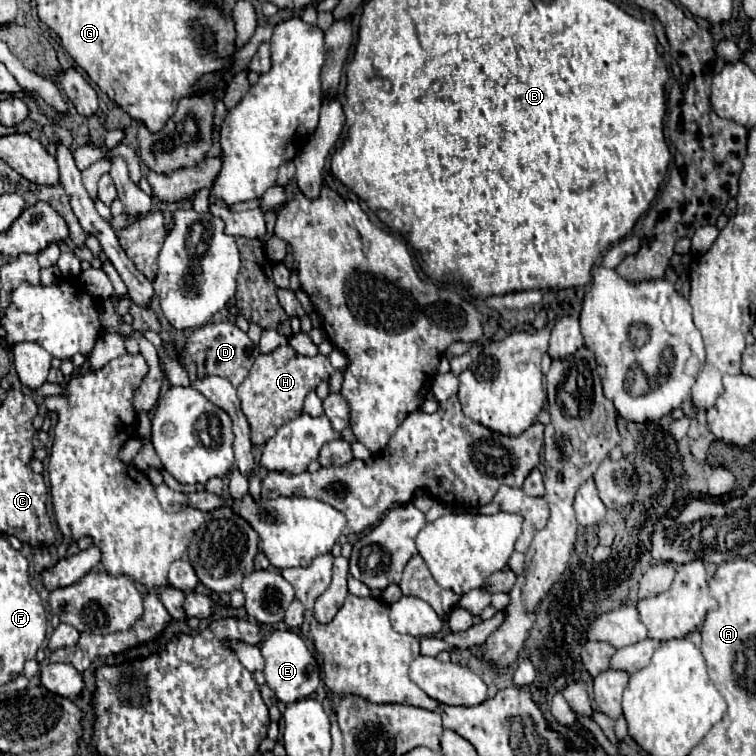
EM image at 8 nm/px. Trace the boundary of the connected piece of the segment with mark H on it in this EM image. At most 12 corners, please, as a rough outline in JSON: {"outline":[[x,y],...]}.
{"outline":[[260,354],[236,386],[252,444],[330,378],[326,356]]}

